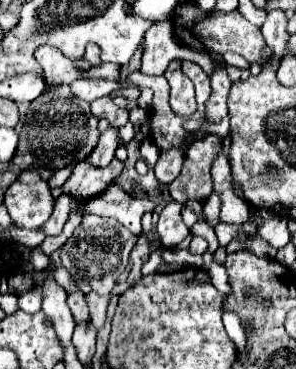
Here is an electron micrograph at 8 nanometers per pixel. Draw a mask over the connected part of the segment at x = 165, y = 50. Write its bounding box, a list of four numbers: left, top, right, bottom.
[141,21,213,75]

